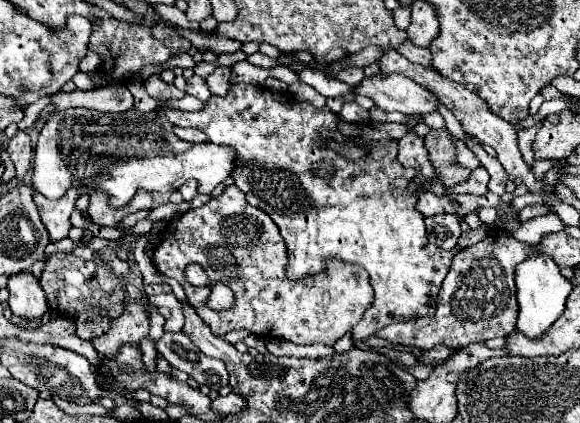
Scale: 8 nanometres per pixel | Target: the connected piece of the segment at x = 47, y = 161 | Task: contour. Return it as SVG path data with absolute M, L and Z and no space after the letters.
M69 108L63 112L55 112L43 126L37 146L35 146L35 160L33 160L33 186L39 194L49 200L59 200L65 196L69 188L77 188L79 192L91 196L93 192L101 190L109 198L111 208L123 208L131 202L137 190L147 192L173 192L183 182L195 178L199 182L197 192L209 194L215 186L231 176L231 166L235 162L235 152L227 146L217 144L191 144L179 140L169 126L161 126L151 120L137 118L133 112L121 114L107 114L87 108Z

